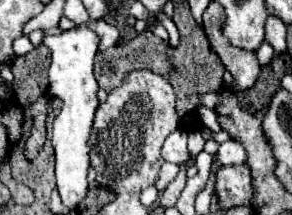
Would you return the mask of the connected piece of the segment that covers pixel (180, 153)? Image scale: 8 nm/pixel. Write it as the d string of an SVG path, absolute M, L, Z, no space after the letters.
M180 127L176 129L166 141L164 141L164 147L162 147L162 157L170 163L186 163L190 153L186 149L186 131Z

